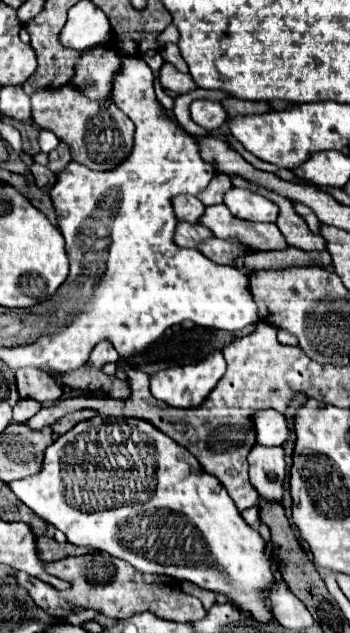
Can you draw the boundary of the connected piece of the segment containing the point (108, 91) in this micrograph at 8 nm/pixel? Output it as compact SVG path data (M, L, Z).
M94 46L84 50L82 58L74 64L74 76L68 80L74 90L90 100L112 102L114 100L114 76L122 68L124 56L118 50L106 46Z

